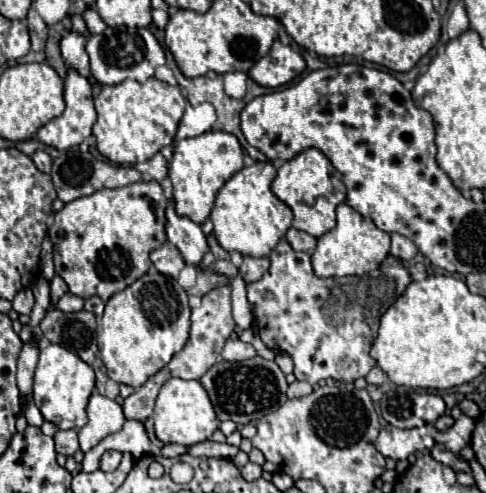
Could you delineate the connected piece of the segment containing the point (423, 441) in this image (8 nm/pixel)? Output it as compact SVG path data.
M426 424L420 428L394 428L394 426L384 426L378 440L376 448L382 456L392 458L392 460L406 460L408 456L420 452L420 450L431 449L436 443L430 434L430 426Z

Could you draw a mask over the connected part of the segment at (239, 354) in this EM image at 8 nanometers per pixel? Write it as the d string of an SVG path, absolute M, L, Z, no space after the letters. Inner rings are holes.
M228 340L222 350L222 358L226 362L240 362L240 360L254 358L254 356L256 356L256 352L254 352L252 344L244 344L242 340Z

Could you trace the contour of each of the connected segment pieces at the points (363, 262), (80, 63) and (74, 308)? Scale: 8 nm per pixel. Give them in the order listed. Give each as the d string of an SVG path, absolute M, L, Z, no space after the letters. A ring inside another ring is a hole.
M348 204L336 208L336 228L318 238L318 246L312 252L312 266L320 278L328 276L354 276L376 270L390 252L390 234L376 228L370 218L364 218Z
M70 30L68 34L64 34L60 46L62 46L62 58L66 60L66 64L88 78L90 76L90 64L88 64L88 54L84 50L86 42L88 42L86 34Z
M64 294L58 302L58 308L62 312L80 312L84 308L84 300L78 298L76 294Z

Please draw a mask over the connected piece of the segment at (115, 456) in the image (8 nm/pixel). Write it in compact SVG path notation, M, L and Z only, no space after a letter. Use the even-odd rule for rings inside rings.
M108 450L108 452L104 452L104 456L102 456L102 460L100 460L100 470L104 470L104 472L112 472L112 470L118 468L120 460L122 460L122 454L120 454L120 452L116 452L116 450Z

